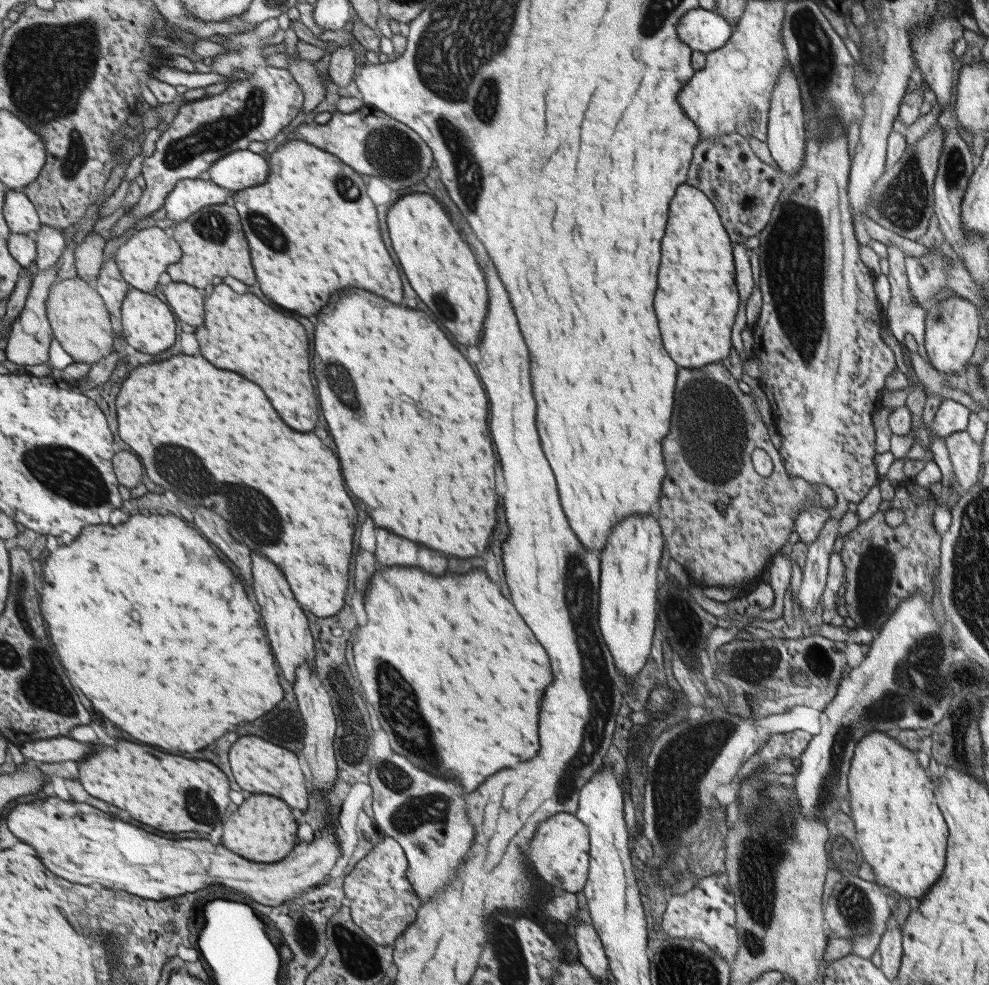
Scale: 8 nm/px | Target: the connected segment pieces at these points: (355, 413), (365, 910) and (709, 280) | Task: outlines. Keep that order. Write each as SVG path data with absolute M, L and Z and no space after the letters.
M343 290L337 292L331 302L321 310L317 322L317 338L315 338L315 358L313 358L313 376L317 376L317 390L321 396L321 410L327 420L329 432L337 440L337 454L341 456L341 468L345 472L345 482L349 484L349 492L359 498L367 506L367 516L375 526L385 528L389 532L397 532L397 536L405 536L417 544L425 544L443 554L455 554L459 558L481 556L485 554L489 536L495 526L495 484L493 484L493 448L487 432L487 398L481 388L479 378L465 362L465 358L451 346L445 334L433 324L433 320L419 312L403 306L395 306L375 294L363 290Z
M383 836L353 865L345 879L345 894L350 901L352 920L375 944L391 945L416 920L421 902L405 876L406 870L404 850L396 840Z
M681 183L669 204L669 232L661 240L661 272L657 272L657 320L661 320L661 340L669 348L669 356L681 368L699 368L703 364L719 362L729 354L729 330L737 310L737 290L733 282L731 244L723 230L723 222L711 199L693 185Z

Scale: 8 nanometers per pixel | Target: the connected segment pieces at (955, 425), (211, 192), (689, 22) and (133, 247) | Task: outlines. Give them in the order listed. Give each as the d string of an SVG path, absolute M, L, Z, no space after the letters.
M943 399L931 419L931 430L941 438L966 430L969 412L970 410L963 404L955 402L955 400Z
M183 179L177 183L175 190L169 193L165 210L167 217L175 222L187 220L189 215L213 204L224 204L235 192L221 187L208 179Z
M698 6L681 20L681 41L695 51L708 53L728 42L732 27L715 10Z
M144 225L142 229L128 236L127 240L116 250L114 258L125 281L143 292L151 292L151 290L155 290L161 274L167 272L167 268L172 264L181 261L183 255L181 245L174 236L169 236L163 228L158 228L156 225Z

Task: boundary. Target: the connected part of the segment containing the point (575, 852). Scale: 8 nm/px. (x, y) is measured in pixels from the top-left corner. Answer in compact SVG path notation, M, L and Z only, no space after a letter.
M557 813L541 822L535 833L526 856L536 878L570 893L583 890L588 878L590 858L588 829L584 824L574 814Z

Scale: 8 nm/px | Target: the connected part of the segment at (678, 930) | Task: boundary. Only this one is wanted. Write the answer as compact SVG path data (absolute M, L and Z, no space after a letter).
M725 874L706 876L700 878L691 891L668 895L660 927L665 936L697 939L703 942L717 953L717 957L731 964L742 939L735 928L737 914L733 910L733 896L725 890L725 880Z

